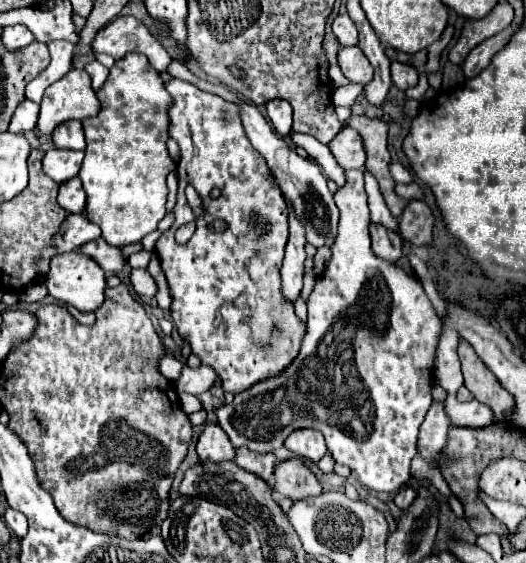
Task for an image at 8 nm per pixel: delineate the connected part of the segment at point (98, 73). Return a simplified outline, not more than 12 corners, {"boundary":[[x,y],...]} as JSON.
{"boundary":[[99,61],[85,69],[93,79],[93,89],[99,91],[107,81],[109,69]]}

